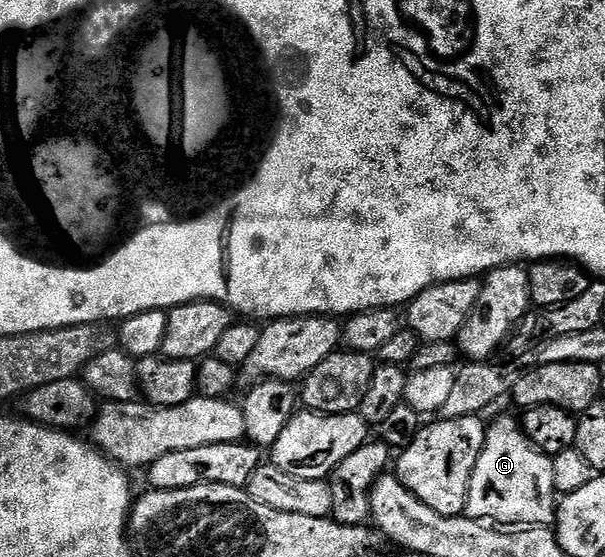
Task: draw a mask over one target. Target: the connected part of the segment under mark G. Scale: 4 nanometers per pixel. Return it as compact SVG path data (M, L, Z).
M503 415L500 419L490 420L487 440L481 449L481 457L473 469L469 485L466 514L472 519L490 521L495 525L551 525L557 510L557 492L553 485L552 456L532 447L531 442L521 430L518 418Z

